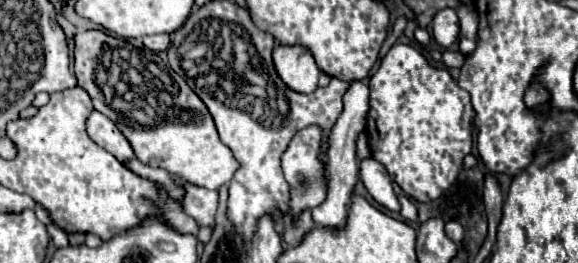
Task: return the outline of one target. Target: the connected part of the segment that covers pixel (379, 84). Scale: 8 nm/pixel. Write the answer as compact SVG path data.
M394 44L382 58L380 68L370 78L370 112L366 134L370 138L372 156L388 170L390 178L414 200L436 200L446 188L450 188L462 170L462 160L472 150L472 118L474 108L470 94L462 90L448 70L432 68L426 58L412 46Z

